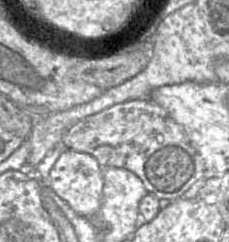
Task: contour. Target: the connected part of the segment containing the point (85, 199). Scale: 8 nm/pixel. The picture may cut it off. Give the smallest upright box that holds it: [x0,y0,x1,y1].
[49,149,103,218]

